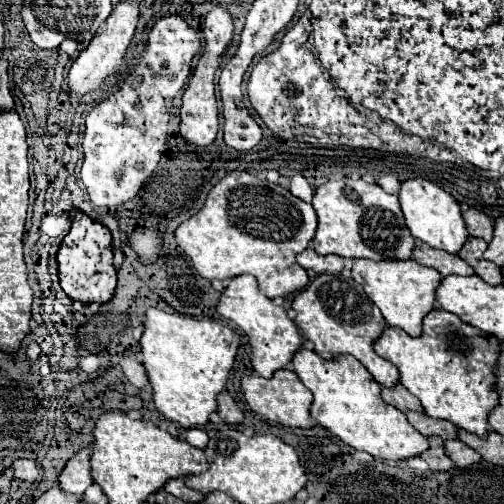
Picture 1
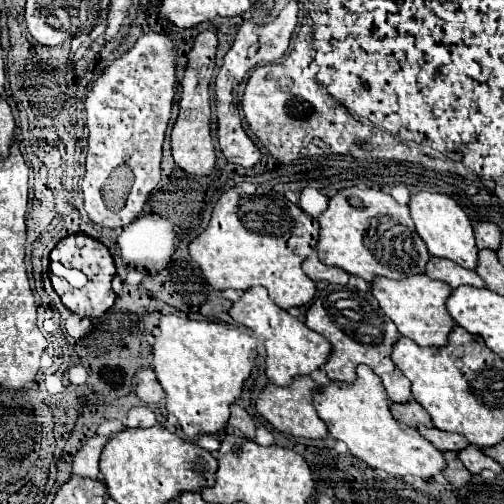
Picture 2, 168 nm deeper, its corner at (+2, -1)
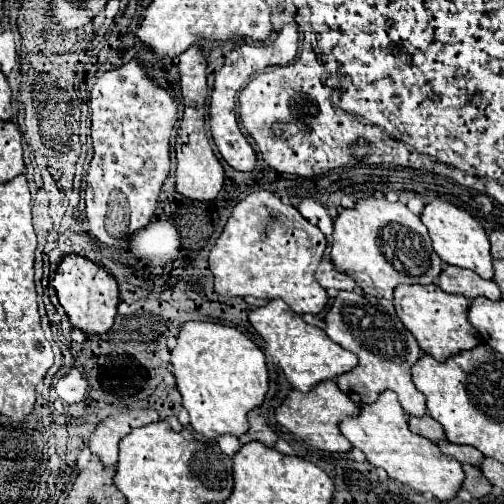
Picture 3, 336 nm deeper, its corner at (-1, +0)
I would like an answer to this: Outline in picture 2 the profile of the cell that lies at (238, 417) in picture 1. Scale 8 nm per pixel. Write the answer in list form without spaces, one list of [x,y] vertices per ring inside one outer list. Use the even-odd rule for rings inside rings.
[[[238,404],[232,406],[232,416],[230,416],[230,422],[228,422],[228,424],[234,426],[234,428],[238,428],[238,430],[242,430],[246,438],[254,438],[254,434],[256,434],[254,420],[252,420],[250,414],[248,414],[244,408],[240,408]]]

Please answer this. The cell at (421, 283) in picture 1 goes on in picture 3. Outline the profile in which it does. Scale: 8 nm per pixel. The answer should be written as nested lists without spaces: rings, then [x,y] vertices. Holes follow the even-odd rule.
[[[435,283],[399,285],[393,291],[393,307],[401,323],[413,333],[413,337],[417,339],[423,351],[429,351],[435,359],[441,359],[441,361],[453,353],[473,349],[473,345],[479,343],[477,331],[469,325],[465,317],[467,305],[469,305],[467,297],[461,297],[457,293],[445,293]]]

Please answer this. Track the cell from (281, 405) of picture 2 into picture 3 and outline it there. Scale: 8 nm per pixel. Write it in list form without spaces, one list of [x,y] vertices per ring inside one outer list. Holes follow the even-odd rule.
[[[329,379],[329,381],[317,383],[309,393],[291,389],[287,393],[287,397],[283,399],[283,403],[275,409],[275,419],[279,425],[289,429],[293,435],[297,435],[299,439],[303,439],[305,443],[309,443],[315,449],[345,453],[351,447],[349,447],[349,441],[341,435],[337,423],[343,417],[353,415],[353,413],[359,413],[359,407],[337,387],[335,381]]]

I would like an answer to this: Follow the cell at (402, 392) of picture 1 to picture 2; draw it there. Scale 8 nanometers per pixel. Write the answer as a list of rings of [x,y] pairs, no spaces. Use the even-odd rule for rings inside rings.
[[[410,400],[408,404],[392,404],[390,410],[392,410],[392,416],[394,416],[396,420],[404,422],[406,426],[416,428],[418,424],[424,424],[426,428],[434,428],[432,418],[430,418],[430,416],[426,414],[426,410],[424,410],[418,402],[414,402],[414,400]]]

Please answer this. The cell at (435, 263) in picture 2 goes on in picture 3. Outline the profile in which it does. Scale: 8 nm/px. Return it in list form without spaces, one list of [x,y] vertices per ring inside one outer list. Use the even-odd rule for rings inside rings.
[[[443,265],[437,285],[447,293],[459,293],[467,299],[473,299],[479,295],[485,295],[489,299],[501,299],[501,291],[495,281],[481,279],[471,269],[461,269],[455,265]]]

